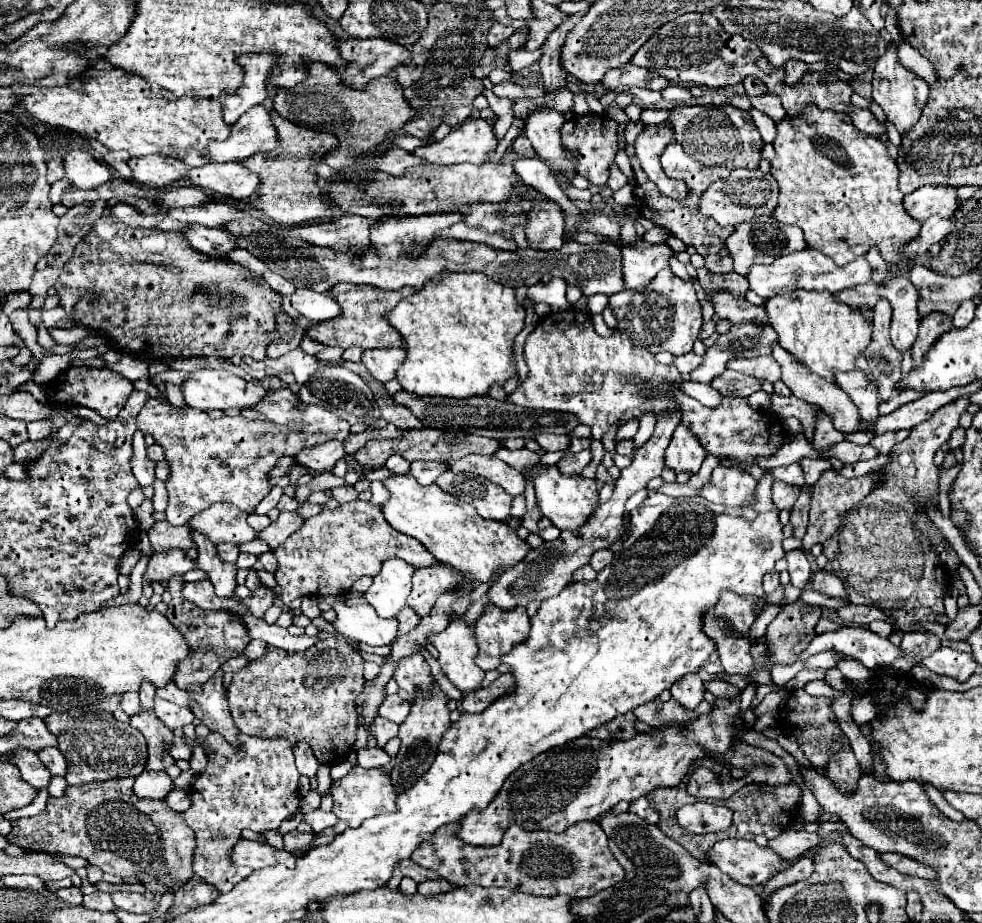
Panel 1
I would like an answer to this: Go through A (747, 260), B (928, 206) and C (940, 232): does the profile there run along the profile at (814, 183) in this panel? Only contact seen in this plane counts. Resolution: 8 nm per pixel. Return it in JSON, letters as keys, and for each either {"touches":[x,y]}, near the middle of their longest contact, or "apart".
{"A":{"touches":[792,225]},"B":{"touches":[907,211]},"C":{"touches":[912,241]}}

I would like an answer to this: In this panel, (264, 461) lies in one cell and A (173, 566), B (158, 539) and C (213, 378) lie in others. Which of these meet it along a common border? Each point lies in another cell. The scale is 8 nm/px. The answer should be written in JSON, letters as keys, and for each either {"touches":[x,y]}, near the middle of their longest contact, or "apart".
{"A":"apart","B":{"touches":[175,525]},"C":{"touches":[195,408]}}

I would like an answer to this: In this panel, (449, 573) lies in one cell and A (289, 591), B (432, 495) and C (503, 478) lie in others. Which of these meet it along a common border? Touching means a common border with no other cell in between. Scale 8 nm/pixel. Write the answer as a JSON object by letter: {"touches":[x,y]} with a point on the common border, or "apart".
{"A":{"touches":[425,567]},"B":{"touches":[458,570]},"C":"apart"}

